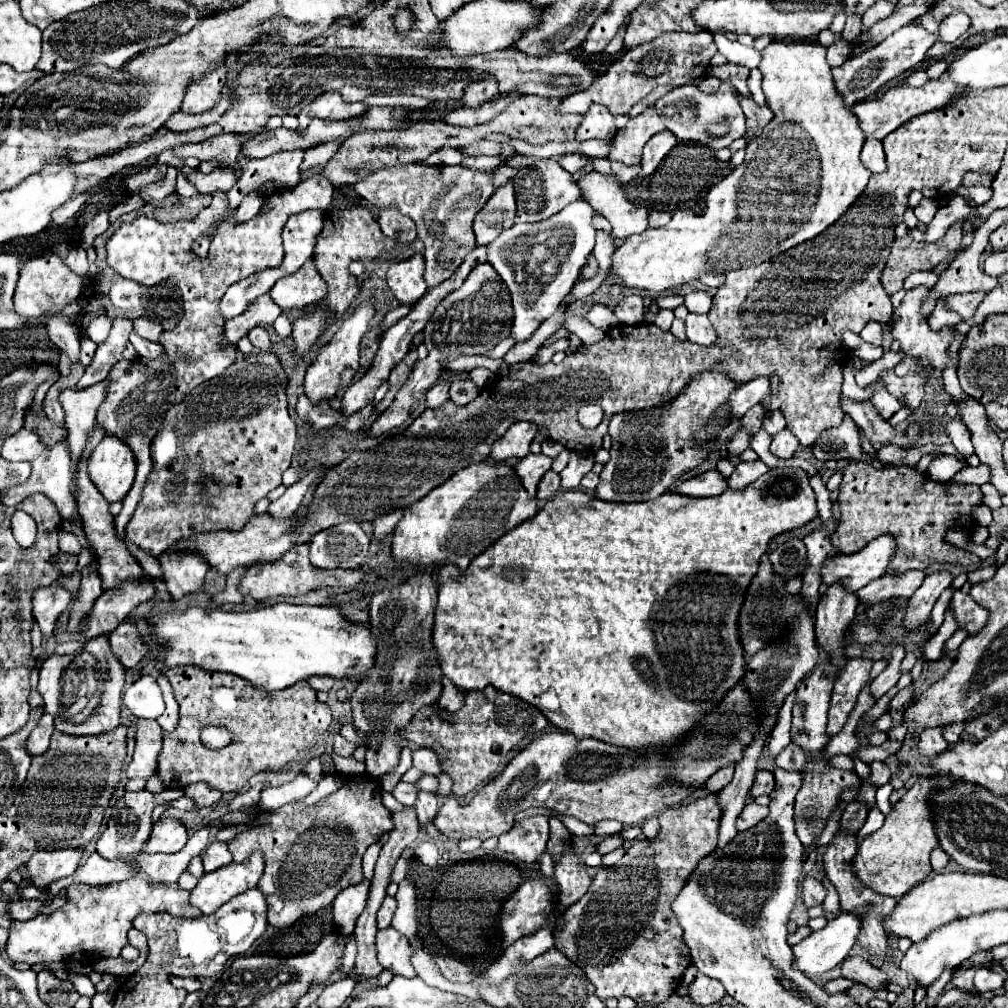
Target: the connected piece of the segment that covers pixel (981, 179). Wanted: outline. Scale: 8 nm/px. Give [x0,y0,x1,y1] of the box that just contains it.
[962,173,992,187]

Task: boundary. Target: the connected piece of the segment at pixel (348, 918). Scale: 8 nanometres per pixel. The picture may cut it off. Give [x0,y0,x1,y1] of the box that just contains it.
[334,879,370,935]

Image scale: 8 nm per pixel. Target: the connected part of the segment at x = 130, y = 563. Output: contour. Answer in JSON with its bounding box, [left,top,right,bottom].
[76,425,146,589]

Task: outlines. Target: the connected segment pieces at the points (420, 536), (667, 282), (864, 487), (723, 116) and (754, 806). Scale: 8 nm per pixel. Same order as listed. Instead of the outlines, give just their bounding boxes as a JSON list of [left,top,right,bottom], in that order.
[[392,461,536,575],[612,41,870,295],[832,461,982,573],[656,83,746,151],[736,802,768,831]]

